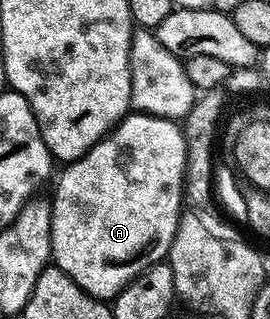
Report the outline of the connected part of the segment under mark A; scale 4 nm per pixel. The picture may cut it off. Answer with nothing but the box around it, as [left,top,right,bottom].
[51,112,185,300]

